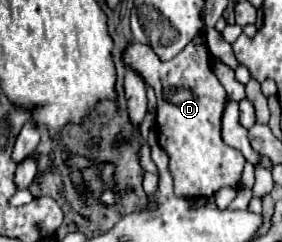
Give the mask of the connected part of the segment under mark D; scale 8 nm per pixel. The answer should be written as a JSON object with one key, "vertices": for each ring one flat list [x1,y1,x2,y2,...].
{"vertices":[[198,35,184,51,170,61,160,61,158,55,140,43,126,49,124,61,140,71,146,85,154,87,158,109,158,145,168,155,168,169,174,179,176,197,206,197,210,199,222,187,236,189,244,169,244,155,222,141,222,113,228,95,218,77,210,69,210,51,206,37]]}

